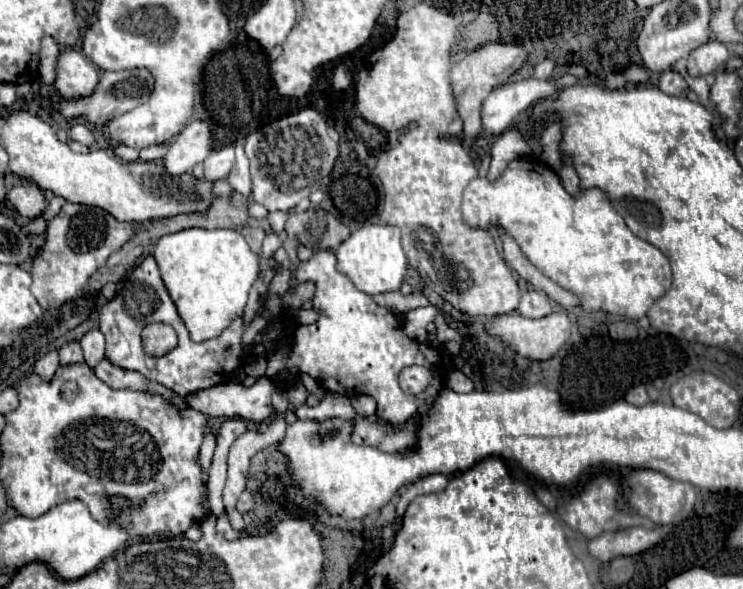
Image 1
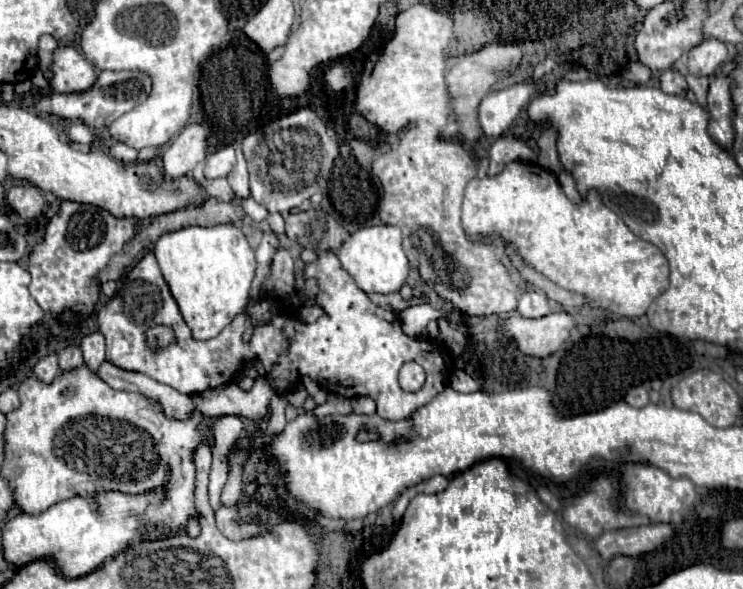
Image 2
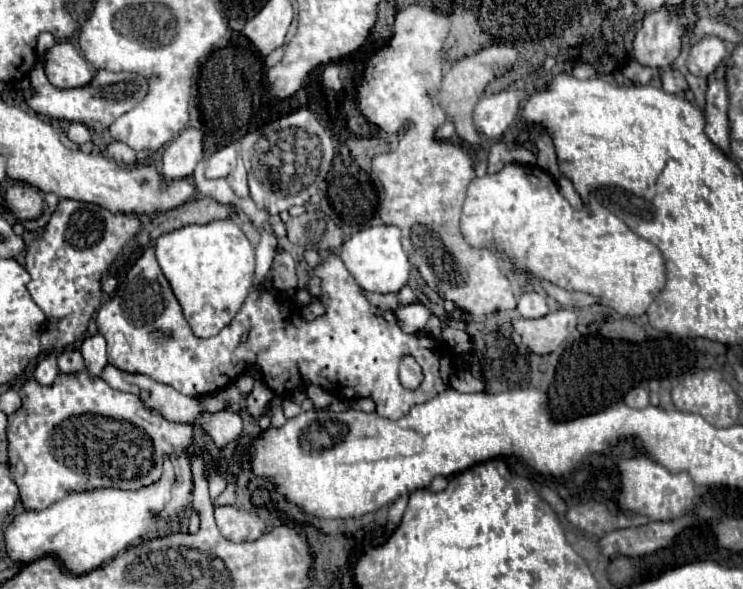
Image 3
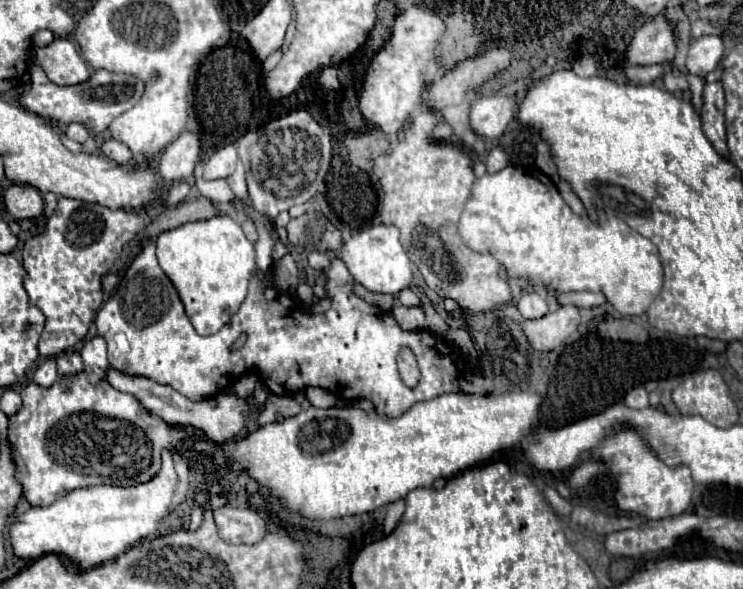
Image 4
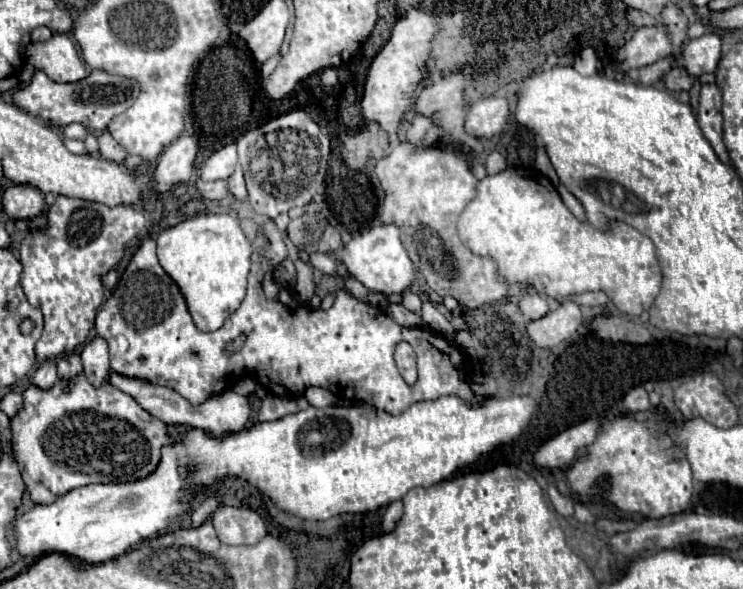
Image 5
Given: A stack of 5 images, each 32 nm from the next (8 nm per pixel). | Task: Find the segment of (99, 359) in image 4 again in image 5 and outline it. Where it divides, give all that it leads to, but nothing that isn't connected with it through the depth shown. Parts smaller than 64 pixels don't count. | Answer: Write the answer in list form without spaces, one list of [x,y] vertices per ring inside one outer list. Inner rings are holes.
[[[96,336],[82,348],[82,364],[84,364],[84,374],[92,386],[100,386],[104,380],[108,380],[110,360],[104,338]]]

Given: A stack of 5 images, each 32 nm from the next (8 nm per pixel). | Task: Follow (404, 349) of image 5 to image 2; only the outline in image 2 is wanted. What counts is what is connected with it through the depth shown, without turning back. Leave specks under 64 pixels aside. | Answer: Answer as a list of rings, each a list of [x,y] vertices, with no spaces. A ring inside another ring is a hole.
[[[414,362],[402,366],[400,370],[400,386],[406,392],[418,392],[426,382],[426,370]]]

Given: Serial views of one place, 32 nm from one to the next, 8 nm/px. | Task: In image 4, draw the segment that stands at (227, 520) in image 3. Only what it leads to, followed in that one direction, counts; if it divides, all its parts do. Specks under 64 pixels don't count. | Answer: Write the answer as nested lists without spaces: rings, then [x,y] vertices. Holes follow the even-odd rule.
[[[222,506],[214,510],[214,520],[220,536],[230,544],[254,544],[266,534],[266,524],[256,510]]]

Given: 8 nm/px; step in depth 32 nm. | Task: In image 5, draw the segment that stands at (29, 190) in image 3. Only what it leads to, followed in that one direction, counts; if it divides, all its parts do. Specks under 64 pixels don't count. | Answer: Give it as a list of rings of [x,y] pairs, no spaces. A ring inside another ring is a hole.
[[[16,184],[6,188],[2,204],[6,214],[16,220],[34,218],[40,216],[44,210],[44,194],[30,184]]]

